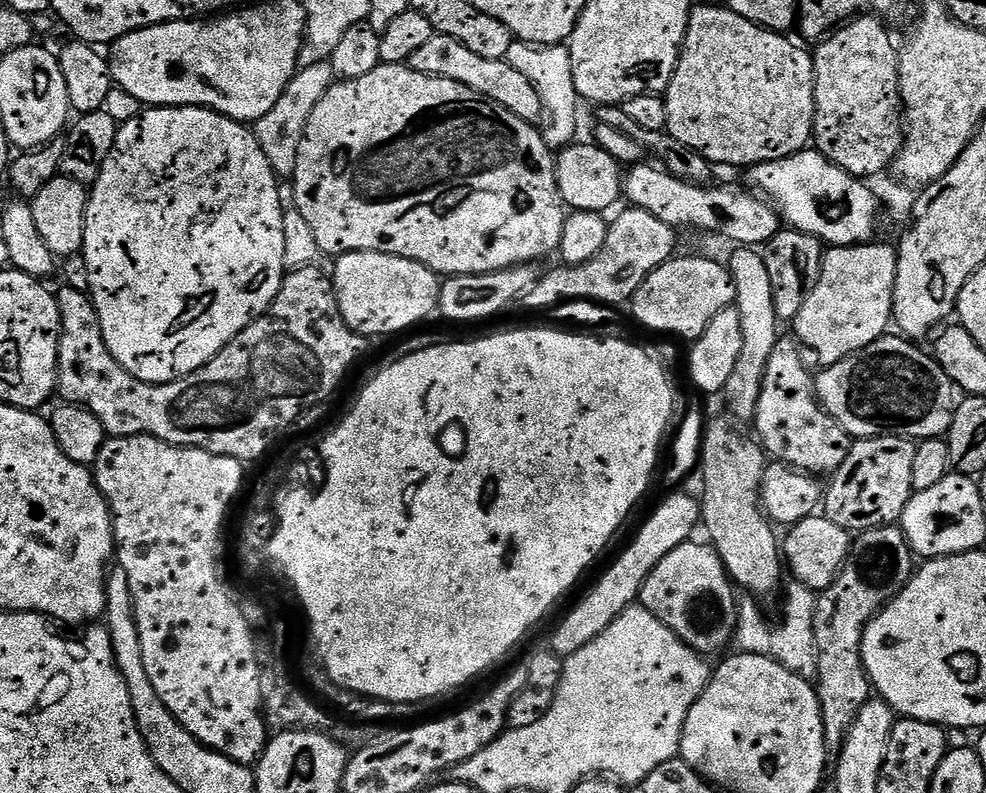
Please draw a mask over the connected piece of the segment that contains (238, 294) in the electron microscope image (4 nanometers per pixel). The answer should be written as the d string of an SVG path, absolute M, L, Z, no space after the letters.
M152 106L144 110L141 116L136 116L133 120L126 121L125 124L123 121L123 123L119 125L114 146L110 150L110 154L98 174L96 183L91 185L90 188L88 209L86 210L86 238L84 239L82 259L84 259L84 268L88 271L86 291L92 298L92 305L96 307L98 322L102 326L102 334L106 338L106 346L110 350L110 354L114 354L114 358L117 362L121 364L127 372L134 374L134 378L138 378L147 384L169 384L175 380L181 380L183 376L194 374L194 370L198 370L211 362L239 332L246 330L246 326L250 326L259 316L263 316L267 313L268 307L272 305L274 298L278 294L278 290L283 286L284 277L286 275L284 266L286 234L282 234L282 222L284 221L286 204L280 201L280 188L276 183L278 183L276 172L270 166L270 162L266 162L266 154L262 154L262 146L258 146L255 131L253 131L251 127L245 126L241 121L231 120L229 116L224 116L220 112L214 112L210 108L158 108Z

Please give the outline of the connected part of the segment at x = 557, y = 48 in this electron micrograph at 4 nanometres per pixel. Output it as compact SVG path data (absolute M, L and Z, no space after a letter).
M526 44L520 48L513 48L507 54L507 62L518 70L518 74L526 74L530 78L530 84L534 90L538 90L538 98L542 98L542 104L546 113L546 125L542 135L546 146L553 150L567 148L577 139L576 127L580 124L580 107L582 101L578 90L574 86L574 74L570 54L564 44Z

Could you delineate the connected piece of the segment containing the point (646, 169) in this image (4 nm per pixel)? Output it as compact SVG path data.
M648 163L633 164L627 169L623 195L631 207L654 214L654 218L666 222L671 228L697 228L700 232L713 232L729 240L732 246L767 246L782 230L780 213L755 191L747 187L712 188L703 184L689 184L663 167Z

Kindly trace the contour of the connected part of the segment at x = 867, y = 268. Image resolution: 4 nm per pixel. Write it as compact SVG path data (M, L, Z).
M855 244L849 248L829 247L824 253L822 270L806 306L794 321L795 339L827 366L861 352L870 342L889 331L894 298L897 249L888 244Z

